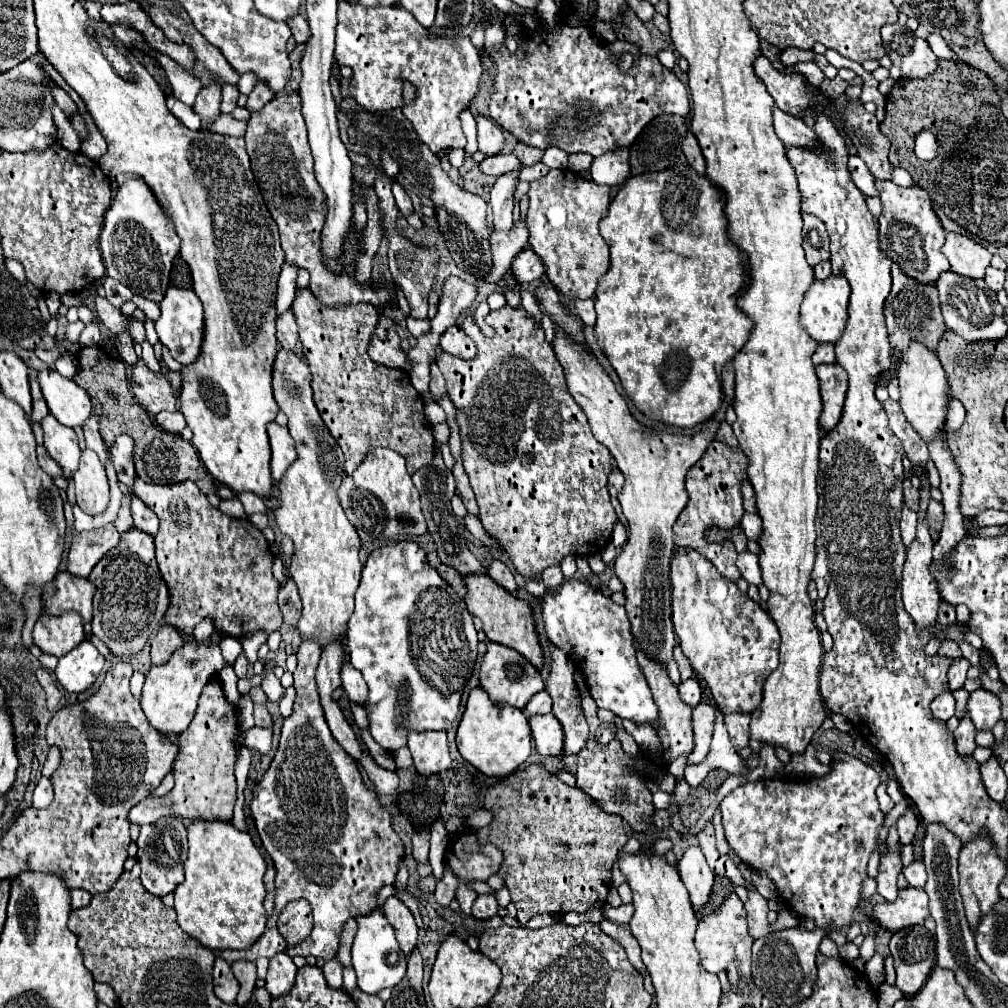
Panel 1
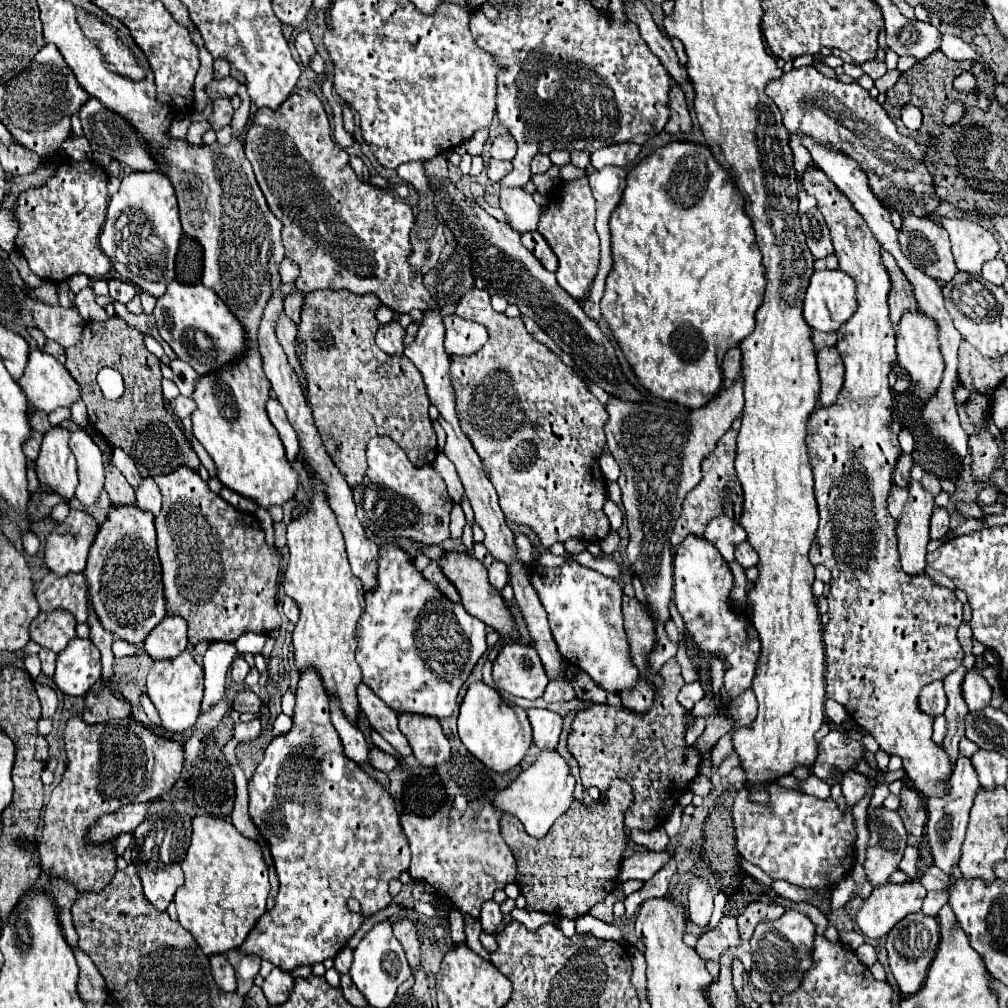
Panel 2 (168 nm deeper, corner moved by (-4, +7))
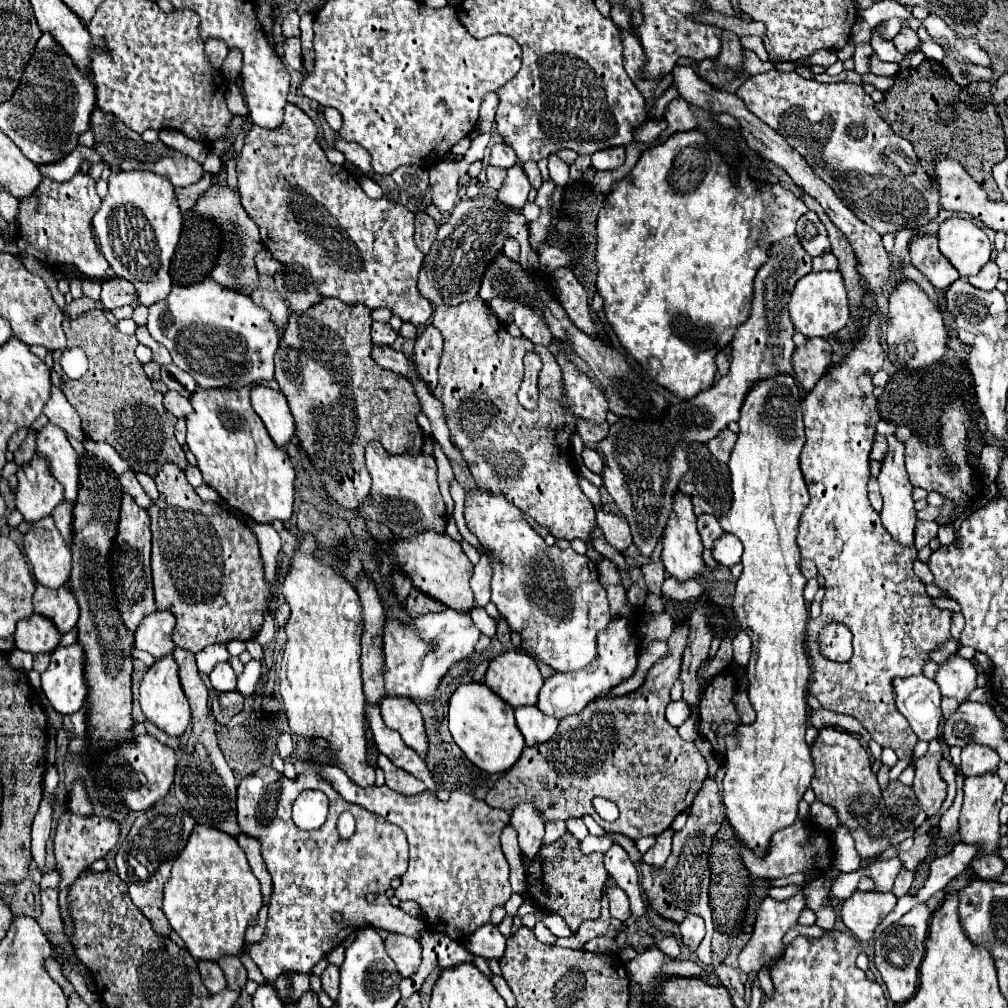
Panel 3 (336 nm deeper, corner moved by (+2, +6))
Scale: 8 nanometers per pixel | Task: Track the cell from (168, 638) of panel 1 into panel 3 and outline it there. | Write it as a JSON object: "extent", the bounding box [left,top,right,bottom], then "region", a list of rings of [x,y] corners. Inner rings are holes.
{"extent":[134,612,176,658],"region":[[[154,612],[148,618],[144,618],[134,634],[134,644],[138,650],[150,652],[154,658],[164,658],[176,650],[176,644],[172,642],[172,630],[174,630],[176,618],[172,612]]]}

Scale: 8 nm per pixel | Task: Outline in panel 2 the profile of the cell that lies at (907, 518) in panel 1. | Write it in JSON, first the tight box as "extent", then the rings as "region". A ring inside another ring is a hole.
{"extent":[888,485,906,519],"region":[[[892,485],[890,487],[890,495],[888,495],[888,511],[894,519],[898,519],[898,513],[902,511],[902,505],[906,503],[906,489]]]}

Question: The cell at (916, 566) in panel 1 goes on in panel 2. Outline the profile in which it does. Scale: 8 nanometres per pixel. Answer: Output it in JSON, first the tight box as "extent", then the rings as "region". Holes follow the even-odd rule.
{"extent":[896,481,934,575],"region":[[[908,481],[908,501],[896,521],[898,553],[902,569],[910,575],[924,573],[926,545],[930,541],[930,515],[934,509],[934,497],[922,487],[920,481]]]}

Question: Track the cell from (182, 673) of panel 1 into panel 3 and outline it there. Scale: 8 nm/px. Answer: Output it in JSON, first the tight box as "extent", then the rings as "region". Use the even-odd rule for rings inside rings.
{"extent":[140,656,192,736],"region":[[[164,656],[164,658],[156,660],[154,666],[144,674],[142,684],[140,684],[140,706],[142,706],[146,720],[156,724],[160,730],[164,730],[170,736],[180,736],[186,730],[186,726],[190,724],[192,716],[190,716],[188,698],[180,686],[178,666],[172,656]]]}

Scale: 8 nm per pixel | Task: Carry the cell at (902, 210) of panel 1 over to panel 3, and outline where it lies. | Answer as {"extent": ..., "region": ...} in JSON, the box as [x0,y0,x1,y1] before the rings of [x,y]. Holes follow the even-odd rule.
{"extent":[910,236,958,290],"region":[[[916,236],[910,242],[910,262],[932,282],[936,290],[946,290],[958,278],[956,268],[940,254],[936,236]]]}

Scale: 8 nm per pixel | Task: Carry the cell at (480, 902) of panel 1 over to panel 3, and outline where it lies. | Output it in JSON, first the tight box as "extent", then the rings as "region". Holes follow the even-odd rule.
{"extent":[466,922,506,958],"region":[[[486,922],[486,926],[480,926],[476,932],[472,932],[466,938],[466,948],[482,958],[502,958],[506,948],[506,938],[500,934],[498,926],[492,922]]]}

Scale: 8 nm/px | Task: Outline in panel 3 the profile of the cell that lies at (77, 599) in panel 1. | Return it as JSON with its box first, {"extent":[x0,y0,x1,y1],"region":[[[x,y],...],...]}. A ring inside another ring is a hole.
{"extent":[34,584,78,634],"region":[[[36,584],[34,612],[50,618],[62,634],[70,632],[78,622],[78,602],[68,584],[56,590],[48,590],[46,586]]]}

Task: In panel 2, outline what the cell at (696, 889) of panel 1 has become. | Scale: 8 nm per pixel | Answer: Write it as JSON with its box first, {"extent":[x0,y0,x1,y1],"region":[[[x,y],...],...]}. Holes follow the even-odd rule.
{"extent":[688,877,714,927],"region":[[[694,877],[688,893],[688,919],[700,927],[706,927],[712,915],[712,901],[714,893],[706,879]]]}

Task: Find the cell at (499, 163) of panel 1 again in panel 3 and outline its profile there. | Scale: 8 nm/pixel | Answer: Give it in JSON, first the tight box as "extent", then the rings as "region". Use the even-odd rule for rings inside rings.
{"extent":[486,166,506,190],"region":[[[494,166],[486,168],[486,182],[488,182],[490,188],[498,190],[502,186],[504,178],[506,178],[506,170],[504,168],[494,168]]]}

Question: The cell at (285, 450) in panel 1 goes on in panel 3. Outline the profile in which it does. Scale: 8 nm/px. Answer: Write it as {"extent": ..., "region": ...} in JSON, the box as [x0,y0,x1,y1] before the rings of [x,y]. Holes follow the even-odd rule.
{"extent":[250,386,296,448],"region":[[[254,386],[250,396],[252,396],[252,408],[262,418],[274,444],[278,448],[284,448],[294,438],[294,430],[296,430],[284,394],[280,390]]]}

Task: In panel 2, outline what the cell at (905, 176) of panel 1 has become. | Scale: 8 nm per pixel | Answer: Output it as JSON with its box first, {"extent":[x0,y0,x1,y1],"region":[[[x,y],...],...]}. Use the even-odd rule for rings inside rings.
{"extent":[940,219,998,273],"region":[[[940,219],[952,241],[956,267],[966,273],[980,273],[982,265],[998,255],[998,241],[980,223],[970,219]]]}

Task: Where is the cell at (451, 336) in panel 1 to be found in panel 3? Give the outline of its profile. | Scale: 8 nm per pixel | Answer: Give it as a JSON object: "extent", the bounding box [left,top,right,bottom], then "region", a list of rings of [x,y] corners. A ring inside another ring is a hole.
{"extent":[414,324,444,386],"region":[[[428,324],[422,334],[416,340],[414,346],[414,360],[416,366],[420,370],[420,376],[428,382],[428,386],[436,386],[438,376],[438,362],[440,362],[440,354],[444,350],[444,338],[440,338],[440,330],[436,330],[436,326]]]}

